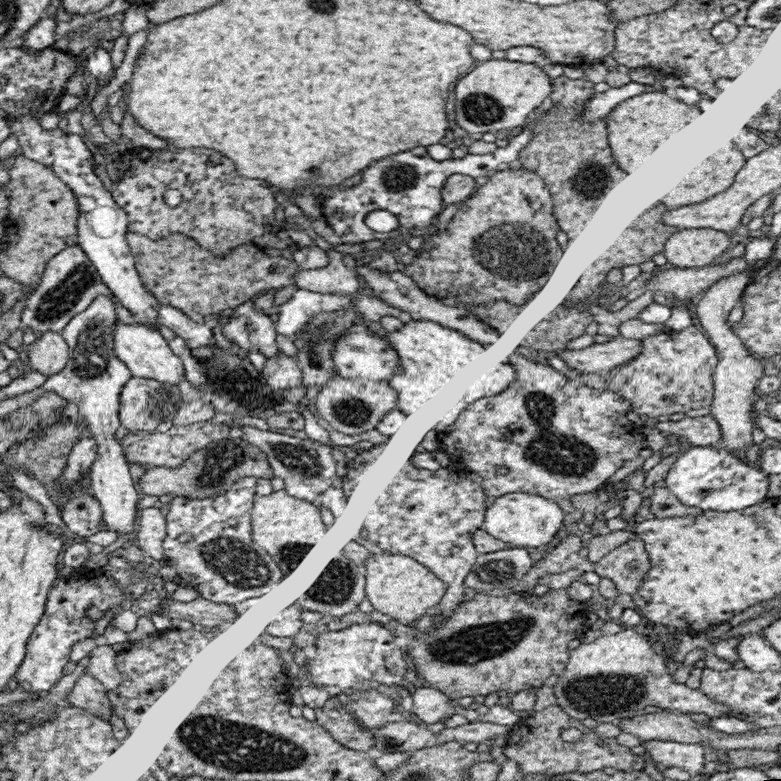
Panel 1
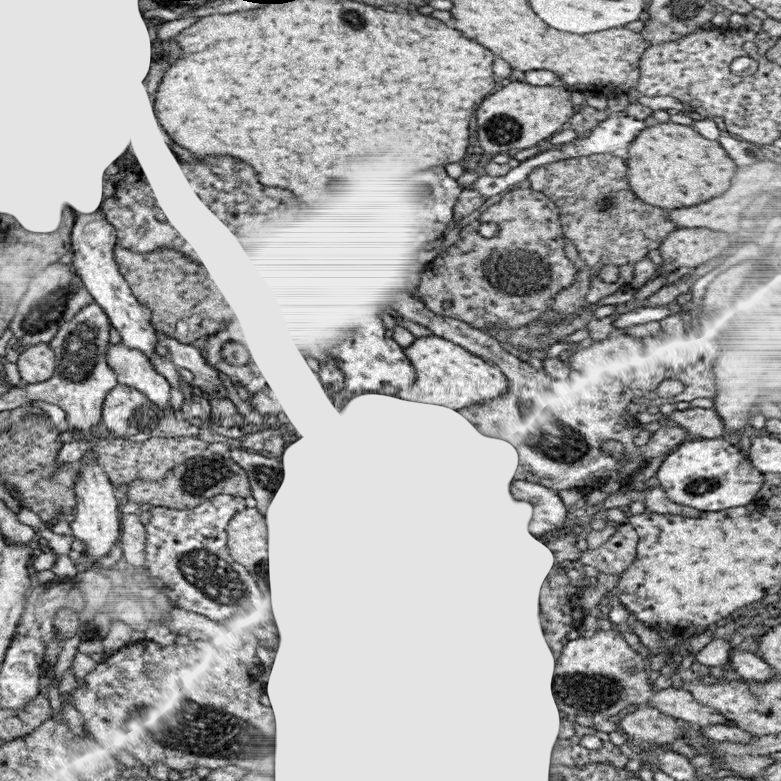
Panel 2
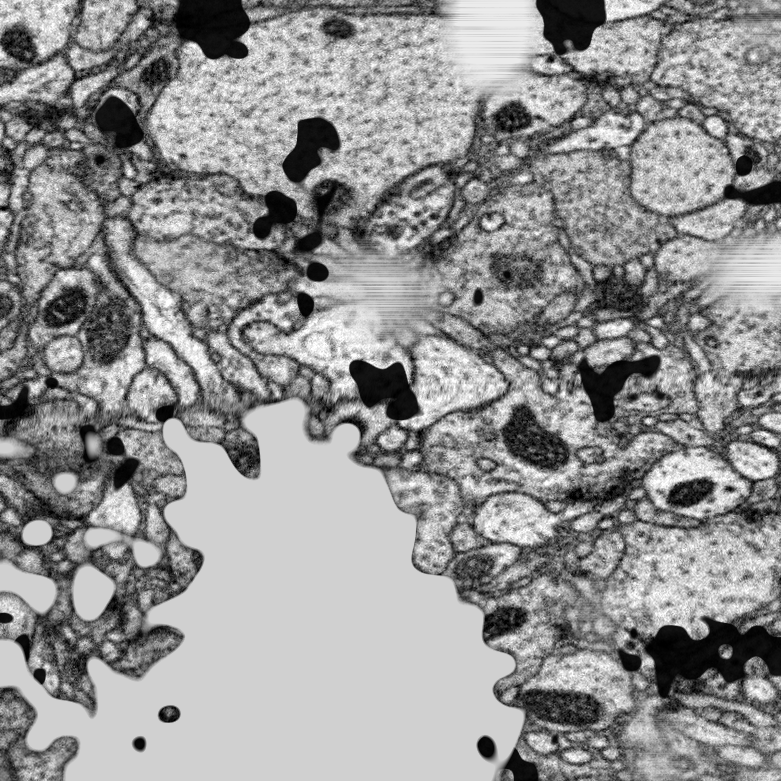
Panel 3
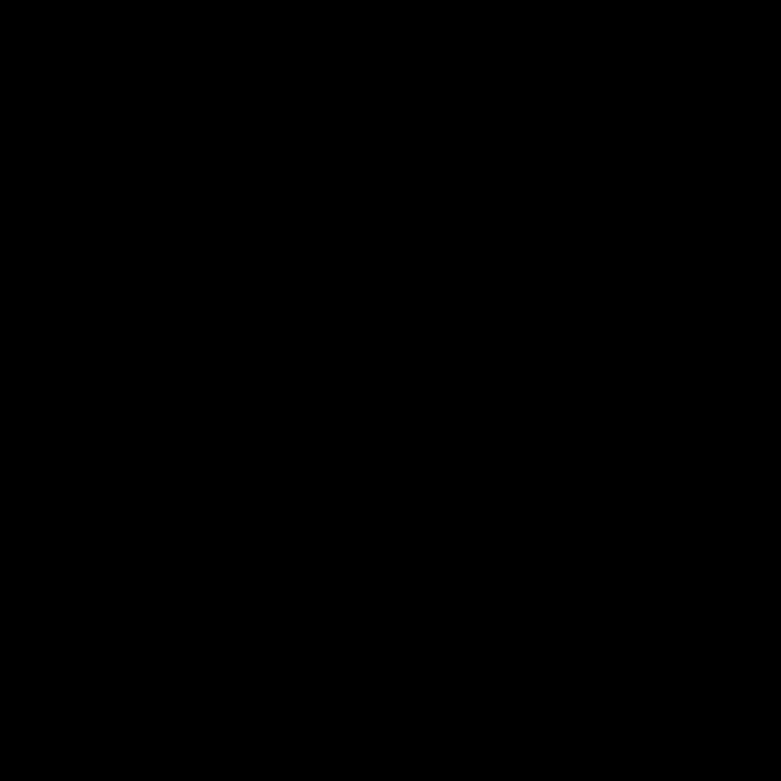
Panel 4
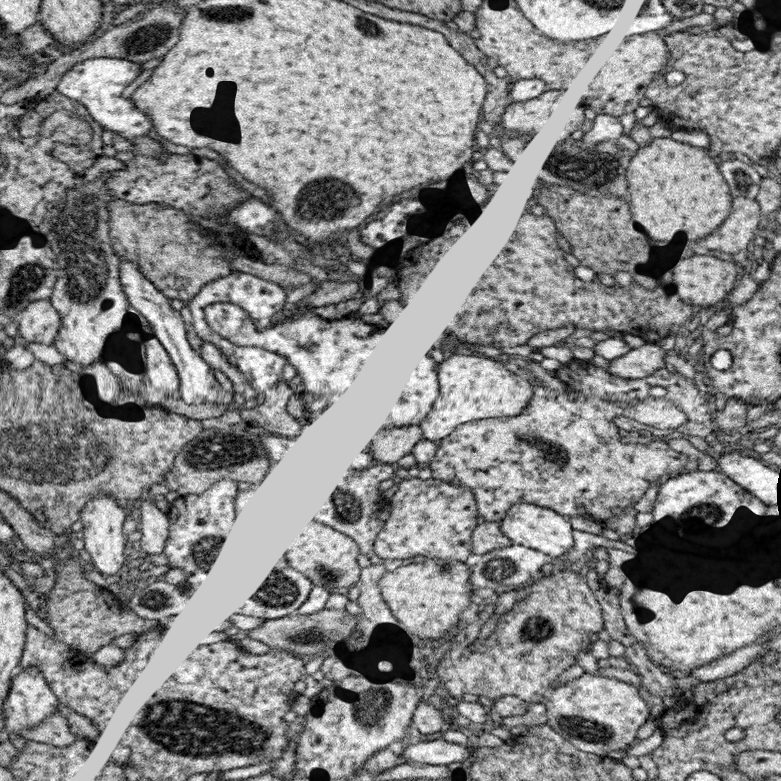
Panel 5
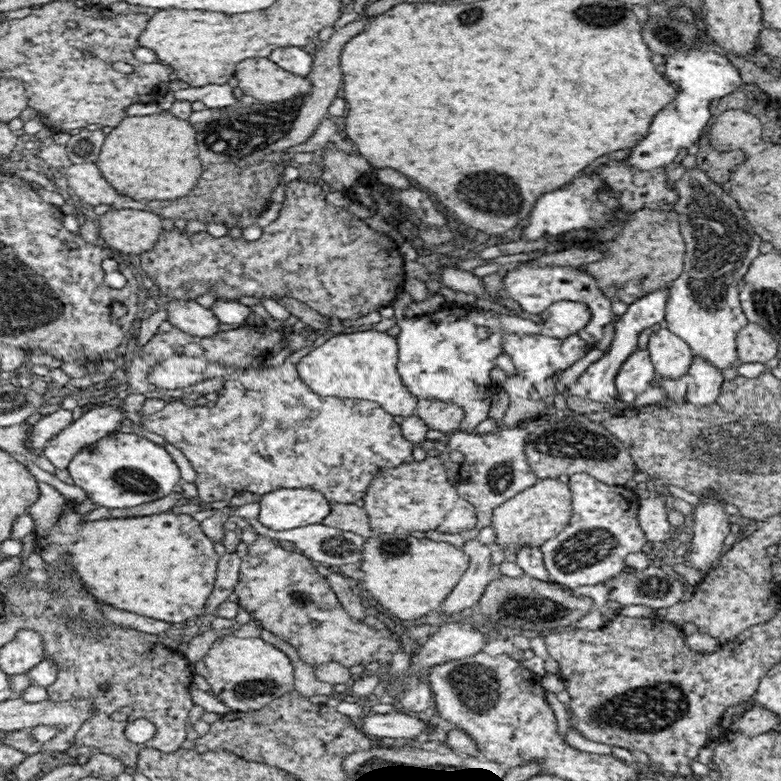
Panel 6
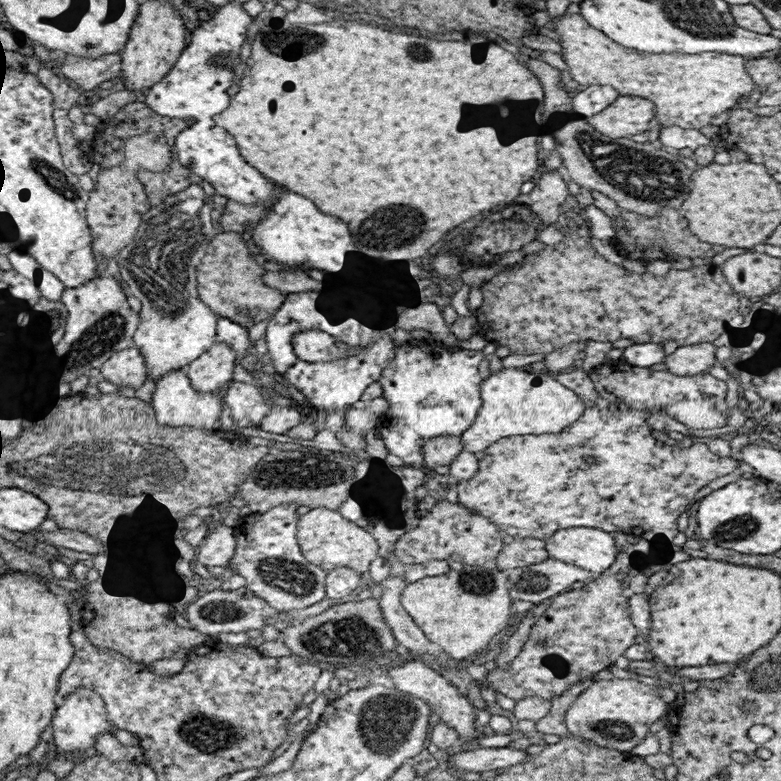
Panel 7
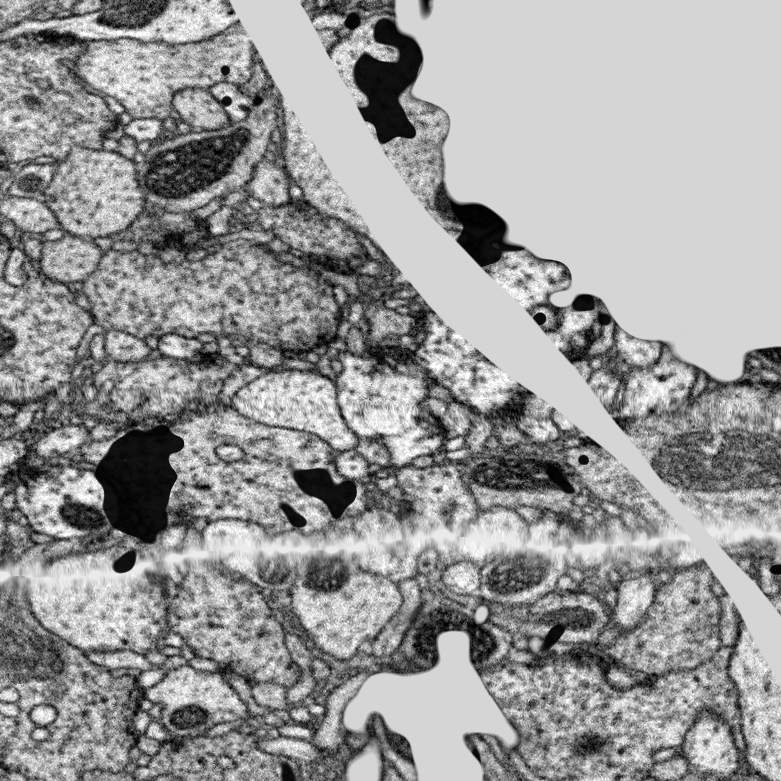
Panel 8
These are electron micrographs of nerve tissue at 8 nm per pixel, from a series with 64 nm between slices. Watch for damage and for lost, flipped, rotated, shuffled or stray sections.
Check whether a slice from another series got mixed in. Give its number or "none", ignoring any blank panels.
none

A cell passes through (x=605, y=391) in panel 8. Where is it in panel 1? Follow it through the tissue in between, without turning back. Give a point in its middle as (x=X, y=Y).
(x=146, y=354)

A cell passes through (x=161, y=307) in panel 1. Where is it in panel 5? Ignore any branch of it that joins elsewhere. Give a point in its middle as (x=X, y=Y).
(x=210, y=354)

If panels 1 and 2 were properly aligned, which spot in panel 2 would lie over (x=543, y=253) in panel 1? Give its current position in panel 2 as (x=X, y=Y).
(x=548, y=272)

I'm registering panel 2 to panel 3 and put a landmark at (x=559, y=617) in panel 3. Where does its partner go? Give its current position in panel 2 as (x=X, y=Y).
(x=579, y=605)

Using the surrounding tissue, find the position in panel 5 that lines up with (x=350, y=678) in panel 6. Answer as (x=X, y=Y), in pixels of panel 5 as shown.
(x=492, y=708)

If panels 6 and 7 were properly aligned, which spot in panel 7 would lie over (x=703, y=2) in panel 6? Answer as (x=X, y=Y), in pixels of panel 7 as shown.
(x=186, y=25)

